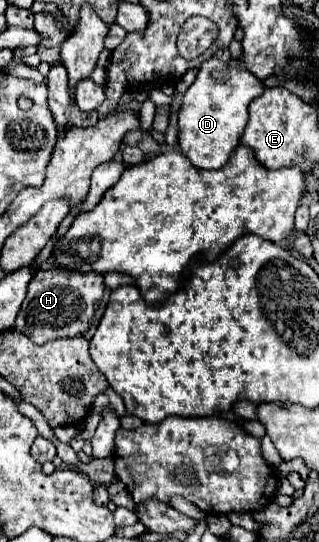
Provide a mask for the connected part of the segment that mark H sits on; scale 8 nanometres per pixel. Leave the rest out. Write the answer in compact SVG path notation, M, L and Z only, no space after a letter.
M64 268L38 270L28 286L28 294L16 318L16 330L28 334L34 344L44 344L44 332L64 332L66 338L84 334L104 296L104 276L68 272Z

